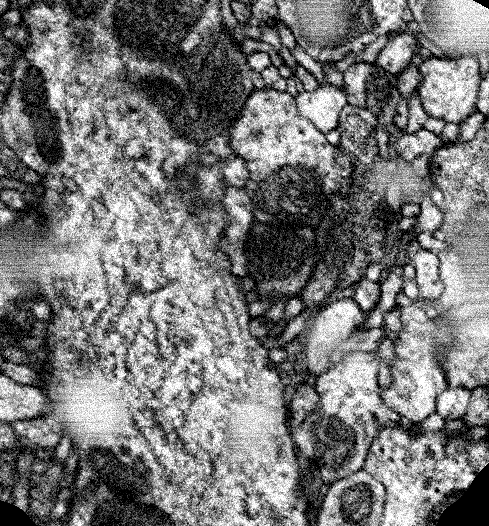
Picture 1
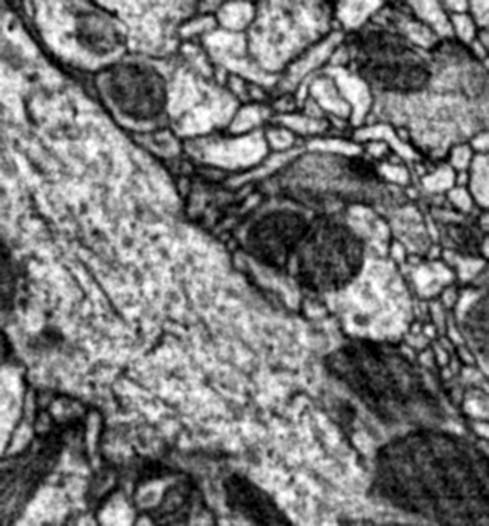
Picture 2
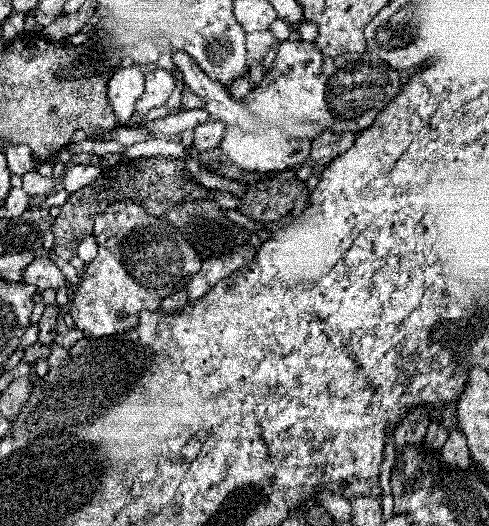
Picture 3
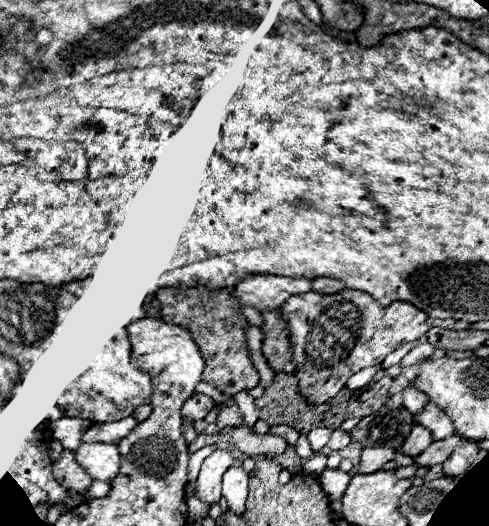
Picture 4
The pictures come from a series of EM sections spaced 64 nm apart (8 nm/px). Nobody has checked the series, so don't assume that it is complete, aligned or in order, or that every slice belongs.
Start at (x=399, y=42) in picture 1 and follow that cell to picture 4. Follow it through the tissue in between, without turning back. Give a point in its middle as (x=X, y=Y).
(x=420, y=439)

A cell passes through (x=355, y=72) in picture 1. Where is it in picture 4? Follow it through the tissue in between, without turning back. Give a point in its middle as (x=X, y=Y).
(x=434, y=417)

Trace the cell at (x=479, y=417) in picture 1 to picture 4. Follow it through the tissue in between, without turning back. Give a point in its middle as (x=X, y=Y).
(x=67, y=471)

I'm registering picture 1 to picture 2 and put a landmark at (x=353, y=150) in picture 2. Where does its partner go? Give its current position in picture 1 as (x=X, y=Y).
(x=397, y=231)

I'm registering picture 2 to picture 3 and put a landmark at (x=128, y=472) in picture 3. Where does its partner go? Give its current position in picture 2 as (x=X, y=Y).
(x=367, y=475)

